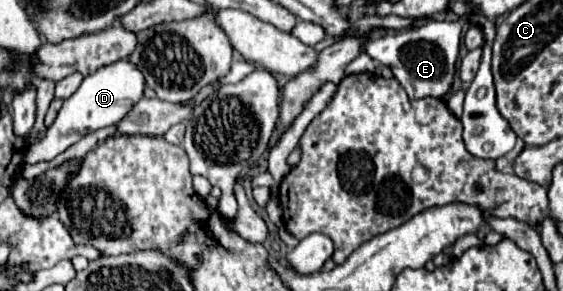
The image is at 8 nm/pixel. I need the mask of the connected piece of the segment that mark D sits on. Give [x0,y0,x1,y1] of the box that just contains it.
[25,61,145,163]

